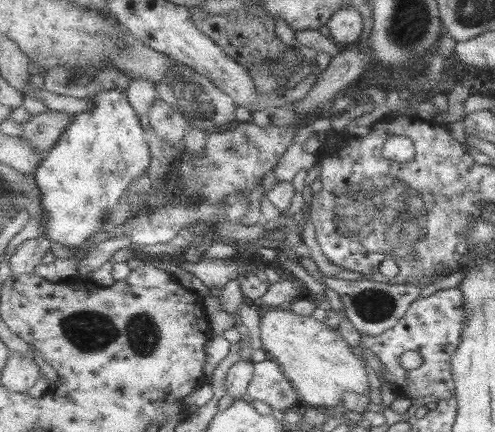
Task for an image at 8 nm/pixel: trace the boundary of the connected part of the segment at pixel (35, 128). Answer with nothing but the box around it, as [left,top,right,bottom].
[21,109,73,153]

